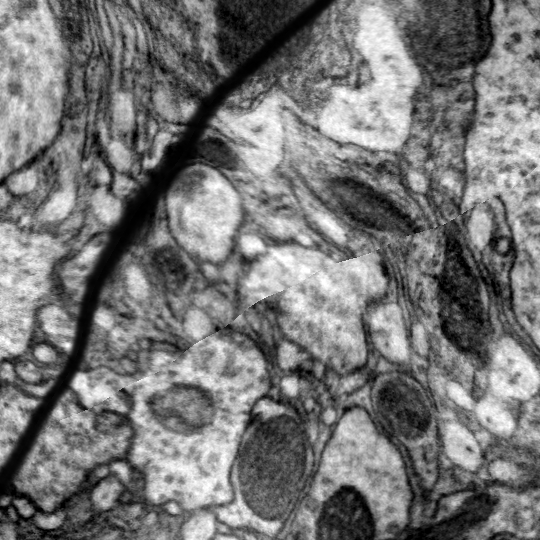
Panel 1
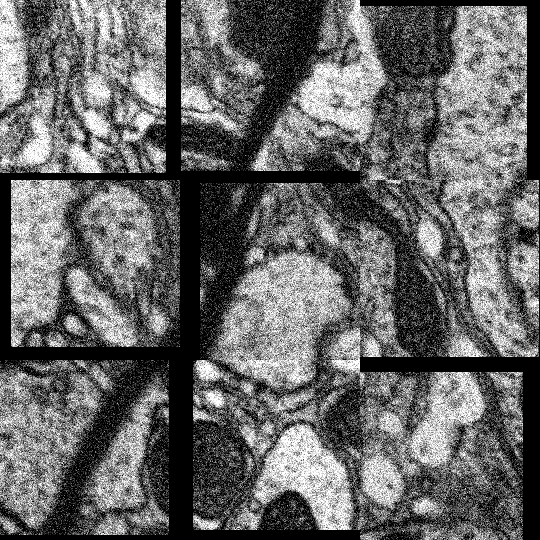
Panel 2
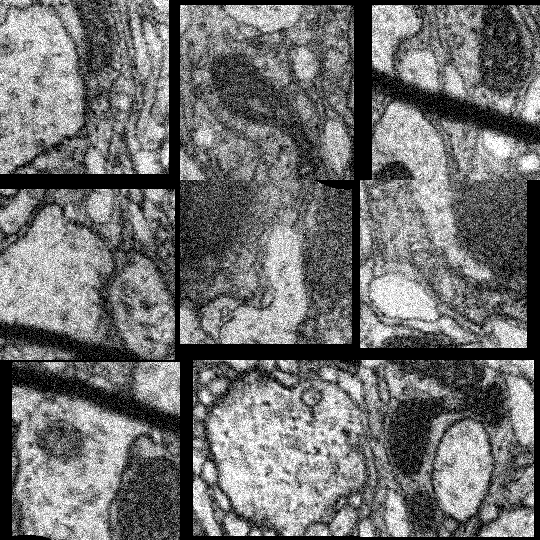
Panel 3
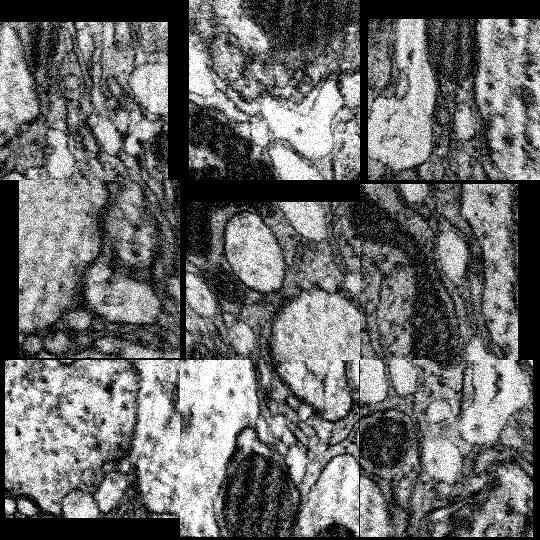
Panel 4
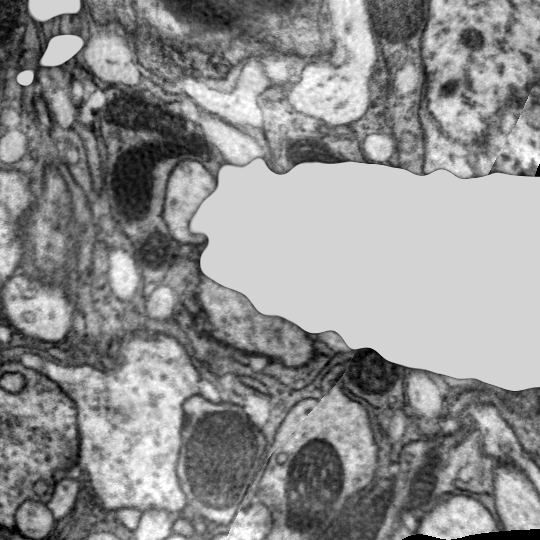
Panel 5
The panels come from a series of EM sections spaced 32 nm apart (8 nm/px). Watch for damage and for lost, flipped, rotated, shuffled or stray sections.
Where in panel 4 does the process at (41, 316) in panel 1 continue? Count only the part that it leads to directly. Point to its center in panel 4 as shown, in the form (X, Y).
(132, 300)

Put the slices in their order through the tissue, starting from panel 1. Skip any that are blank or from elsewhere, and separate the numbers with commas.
1, 2, 3, 4, 5

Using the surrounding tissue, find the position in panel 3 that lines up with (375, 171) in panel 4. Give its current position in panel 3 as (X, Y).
(240, 31)

